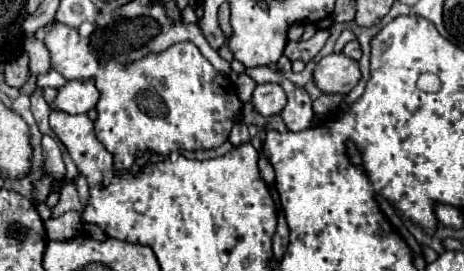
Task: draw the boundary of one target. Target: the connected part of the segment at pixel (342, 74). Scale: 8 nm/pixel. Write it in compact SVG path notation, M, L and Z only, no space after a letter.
M330 54L324 56L314 72L312 72L314 84L324 92L324 94L348 94L360 80L360 68L358 62L340 54Z

